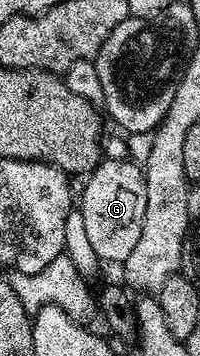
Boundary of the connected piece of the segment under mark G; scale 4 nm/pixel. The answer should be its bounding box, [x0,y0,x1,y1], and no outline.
[78,160,146,263]

